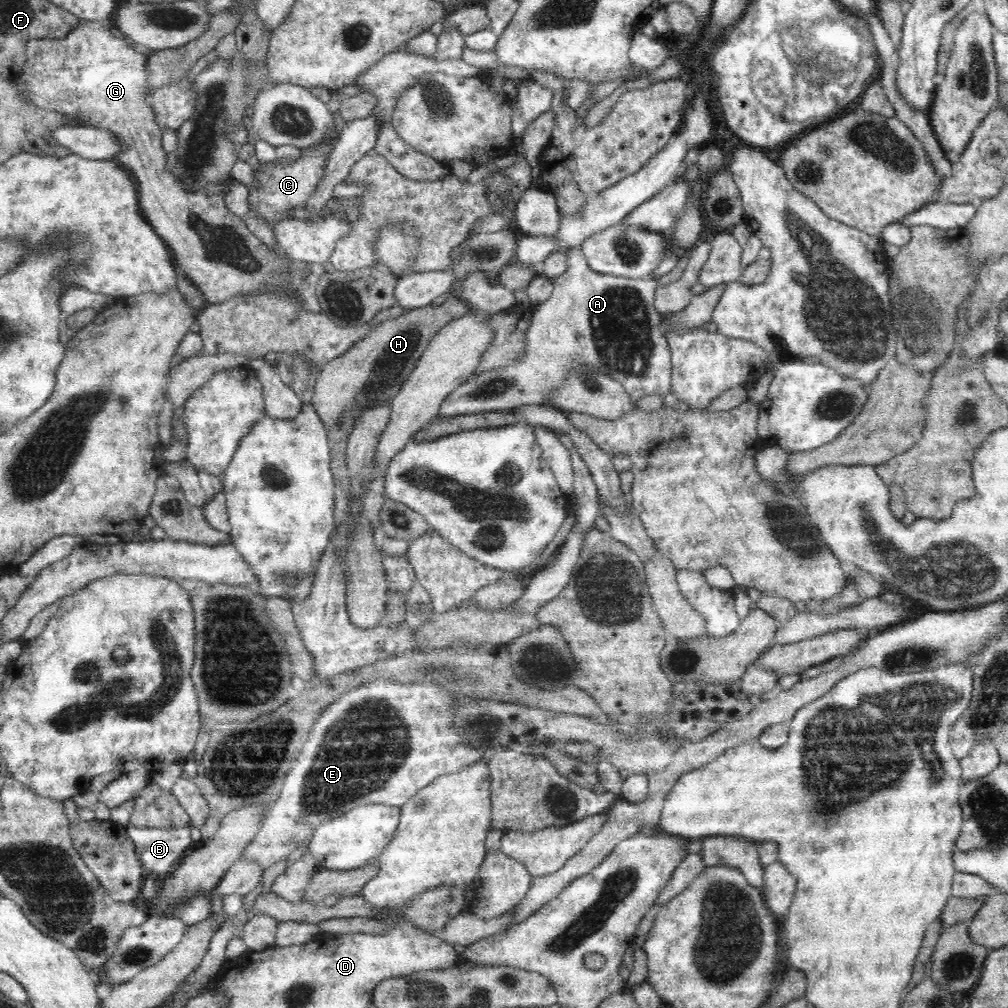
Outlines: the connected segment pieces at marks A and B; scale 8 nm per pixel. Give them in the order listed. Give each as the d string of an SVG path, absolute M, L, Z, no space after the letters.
M581 247L560 251L567 256L568 267L564 274L553 279L552 296L532 310L523 357L514 359L504 368L473 374L449 394L440 408L439 416L506 411L518 406L546 403L551 398L550 394L566 382L566 376L572 370L572 362L602 370L604 374L621 382L634 402L644 397L664 399L671 391L671 352L663 332L663 315L655 308L655 292L659 287L657 280L599 274L591 270Z
M177 824L168 829L128 827L128 831L142 868L158 880L166 878L192 849L190 826Z

